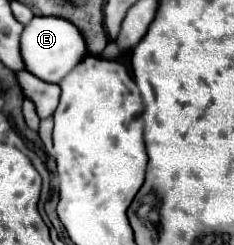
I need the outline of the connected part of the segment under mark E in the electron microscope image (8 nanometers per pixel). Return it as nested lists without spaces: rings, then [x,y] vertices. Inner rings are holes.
[[[33,17],[23,31],[21,55],[29,73],[47,83],[59,83],[87,55],[87,45],[81,31],[71,21],[61,17]]]

